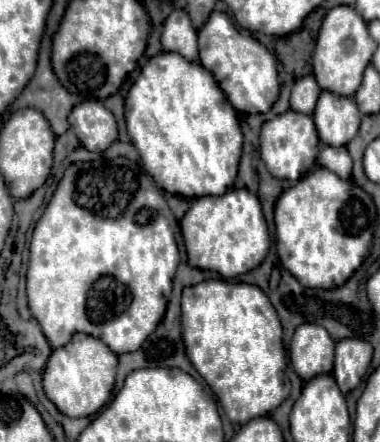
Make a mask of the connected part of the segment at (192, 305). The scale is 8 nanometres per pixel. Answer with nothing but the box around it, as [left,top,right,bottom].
[181,280,289,424]

